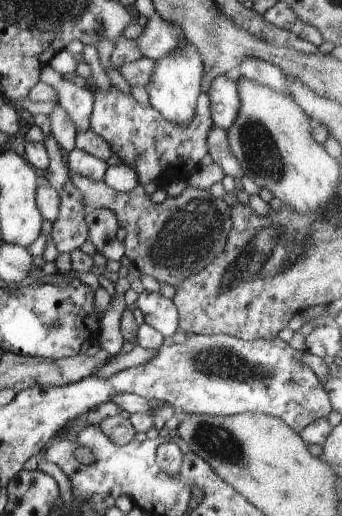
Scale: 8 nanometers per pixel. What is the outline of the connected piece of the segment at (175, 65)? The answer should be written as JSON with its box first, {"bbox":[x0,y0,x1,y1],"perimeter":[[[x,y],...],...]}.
{"bbox":[146,21,206,124],"perimeter":[[[169,21],[167,24],[182,37],[181,44],[174,53],[169,53],[168,57],[154,60],[155,68],[146,89],[150,105],[155,110],[158,110],[168,121],[187,124],[195,116],[196,104],[203,91],[202,80],[206,66],[195,45],[184,35],[182,26],[175,21]]]}

